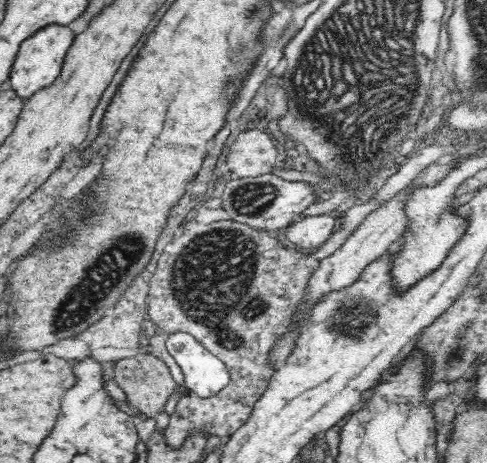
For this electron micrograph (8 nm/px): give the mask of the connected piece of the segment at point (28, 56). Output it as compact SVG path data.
M52 23L32 33L32 36L19 47L7 86L11 86L23 100L36 94L38 90L50 86L62 72L64 58L72 47L75 35L68 25L58 23Z

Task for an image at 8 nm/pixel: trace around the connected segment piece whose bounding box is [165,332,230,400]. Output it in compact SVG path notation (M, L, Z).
M174 332L168 335L165 345L180 366L186 392L207 400L228 386L230 375L225 362L190 334Z

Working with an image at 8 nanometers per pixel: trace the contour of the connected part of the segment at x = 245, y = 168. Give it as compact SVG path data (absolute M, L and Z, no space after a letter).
M242 131L228 148L226 164L233 177L258 178L273 173L278 155L274 142L264 131Z

